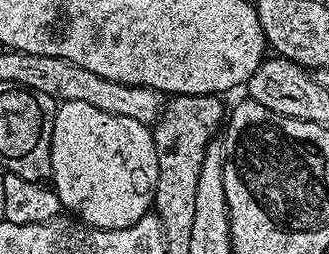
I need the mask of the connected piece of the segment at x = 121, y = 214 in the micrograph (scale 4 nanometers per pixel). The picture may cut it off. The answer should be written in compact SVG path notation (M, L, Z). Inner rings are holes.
M63 101L55 108L54 126L52 127L52 188L57 193L63 210L73 215L84 225L97 229L123 229L136 223L141 217L151 212L154 203L154 193L158 190L158 160L154 146L154 134L151 126L136 123L136 119L124 119L124 115L108 115L108 111L100 111L100 107L92 107L83 101Z

